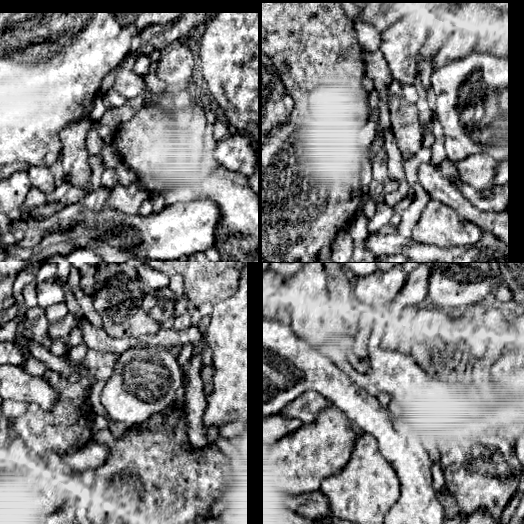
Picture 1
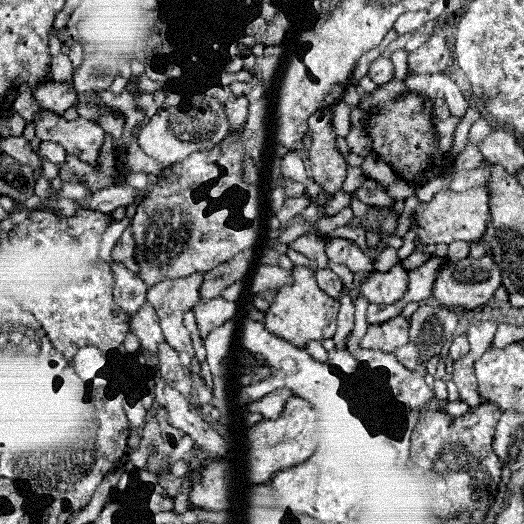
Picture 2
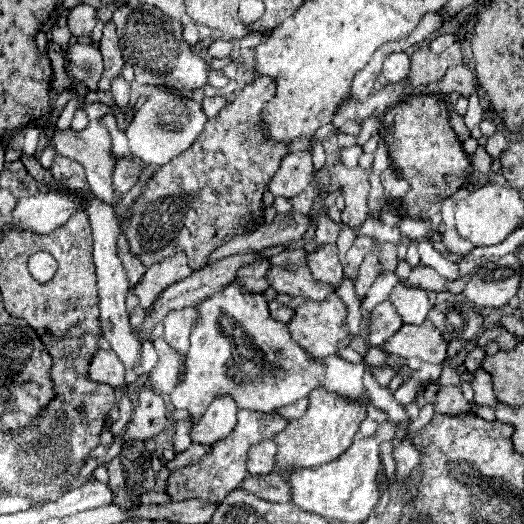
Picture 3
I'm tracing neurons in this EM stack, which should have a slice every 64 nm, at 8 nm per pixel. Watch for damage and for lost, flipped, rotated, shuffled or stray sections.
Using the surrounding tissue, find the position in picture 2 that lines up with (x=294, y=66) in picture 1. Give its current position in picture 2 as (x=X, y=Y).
(x=57, y=324)

